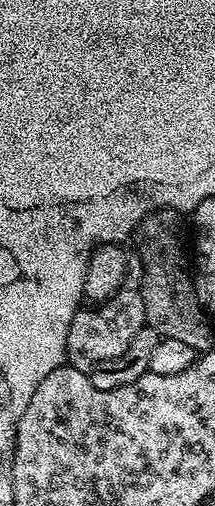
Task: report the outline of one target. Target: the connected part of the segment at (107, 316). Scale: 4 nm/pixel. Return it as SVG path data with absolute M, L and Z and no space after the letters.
M132 255L128 259L128 274L120 286L114 289L113 297L101 303L97 309L81 307L77 309L74 319L70 319L70 331L66 333L67 364L73 369L90 371L102 359L110 359L113 355L122 355L130 344L130 339L138 335L145 325L144 304L140 290L142 263L139 256Z

